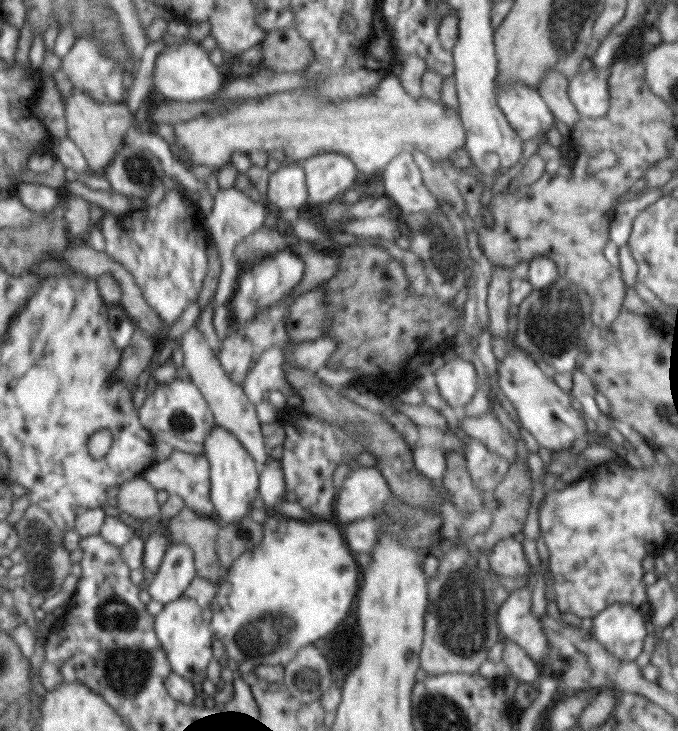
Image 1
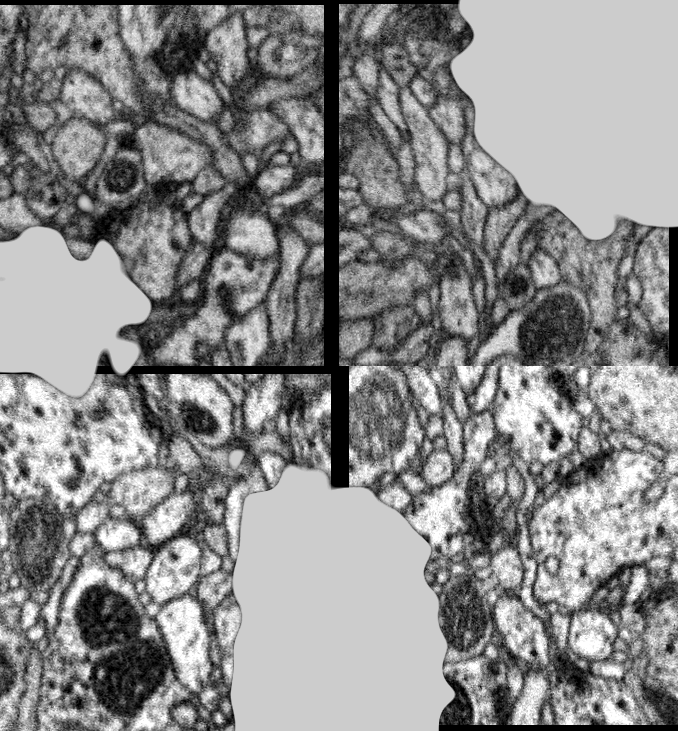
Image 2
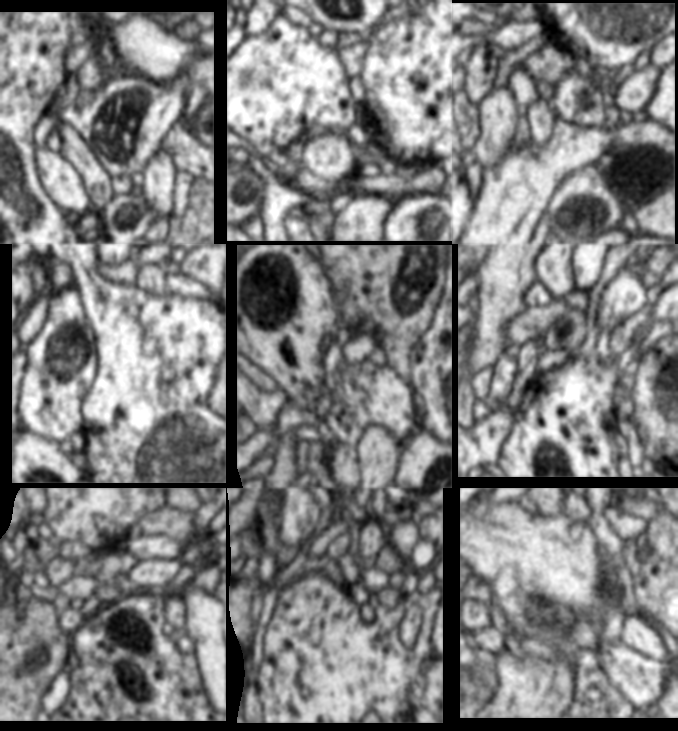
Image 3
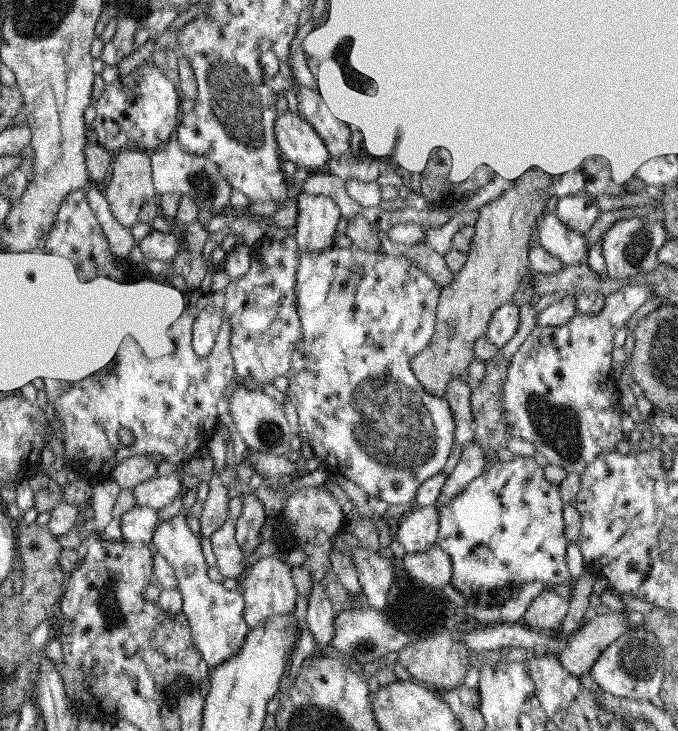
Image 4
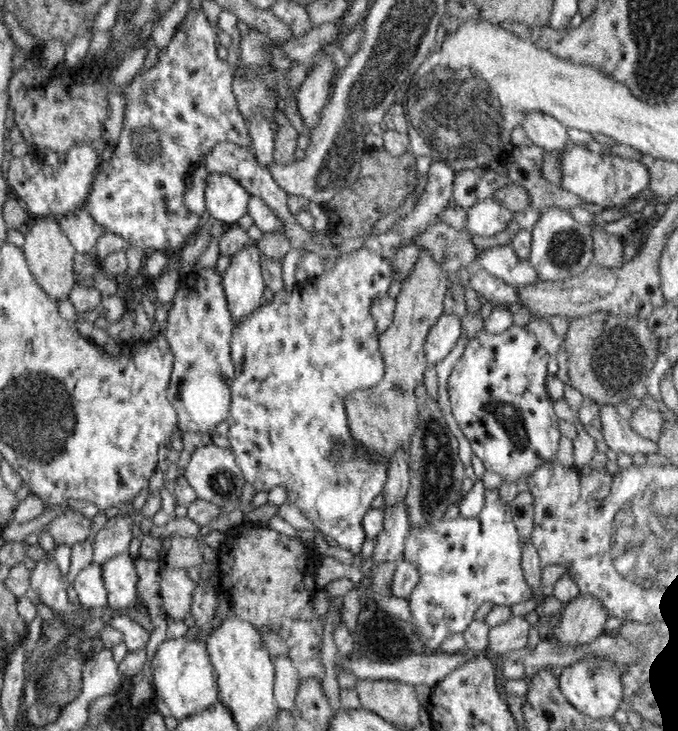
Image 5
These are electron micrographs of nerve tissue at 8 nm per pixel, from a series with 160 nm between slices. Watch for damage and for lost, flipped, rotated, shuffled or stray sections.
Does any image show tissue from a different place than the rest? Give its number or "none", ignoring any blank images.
none

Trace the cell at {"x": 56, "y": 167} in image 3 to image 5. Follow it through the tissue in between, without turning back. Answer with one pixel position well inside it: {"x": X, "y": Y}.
{"x": 226, "y": 200}

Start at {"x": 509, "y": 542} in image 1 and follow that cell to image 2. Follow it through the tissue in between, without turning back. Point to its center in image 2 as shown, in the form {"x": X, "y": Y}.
{"x": 507, "y": 565}

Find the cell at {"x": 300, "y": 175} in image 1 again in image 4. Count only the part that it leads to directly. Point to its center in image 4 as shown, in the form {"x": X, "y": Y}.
{"x": 318, "y": 216}

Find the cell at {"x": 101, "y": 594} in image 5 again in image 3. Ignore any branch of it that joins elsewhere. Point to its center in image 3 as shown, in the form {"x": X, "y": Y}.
{"x": 152, "y": 572}

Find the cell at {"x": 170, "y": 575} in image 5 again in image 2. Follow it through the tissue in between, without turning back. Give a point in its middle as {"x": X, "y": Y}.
{"x": 215, "y": 589}

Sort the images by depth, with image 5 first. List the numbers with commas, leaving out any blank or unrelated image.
5, 4, 3, 2, 1

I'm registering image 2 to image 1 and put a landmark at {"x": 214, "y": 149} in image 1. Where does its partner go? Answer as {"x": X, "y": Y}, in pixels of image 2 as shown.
{"x": 202, "y": 149}

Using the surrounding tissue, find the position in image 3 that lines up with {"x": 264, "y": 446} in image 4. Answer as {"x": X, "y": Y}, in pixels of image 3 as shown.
{"x": 499, "y": 13}

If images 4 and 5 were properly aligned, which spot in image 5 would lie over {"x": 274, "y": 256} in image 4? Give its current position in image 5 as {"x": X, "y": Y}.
{"x": 201, "y": 300}

